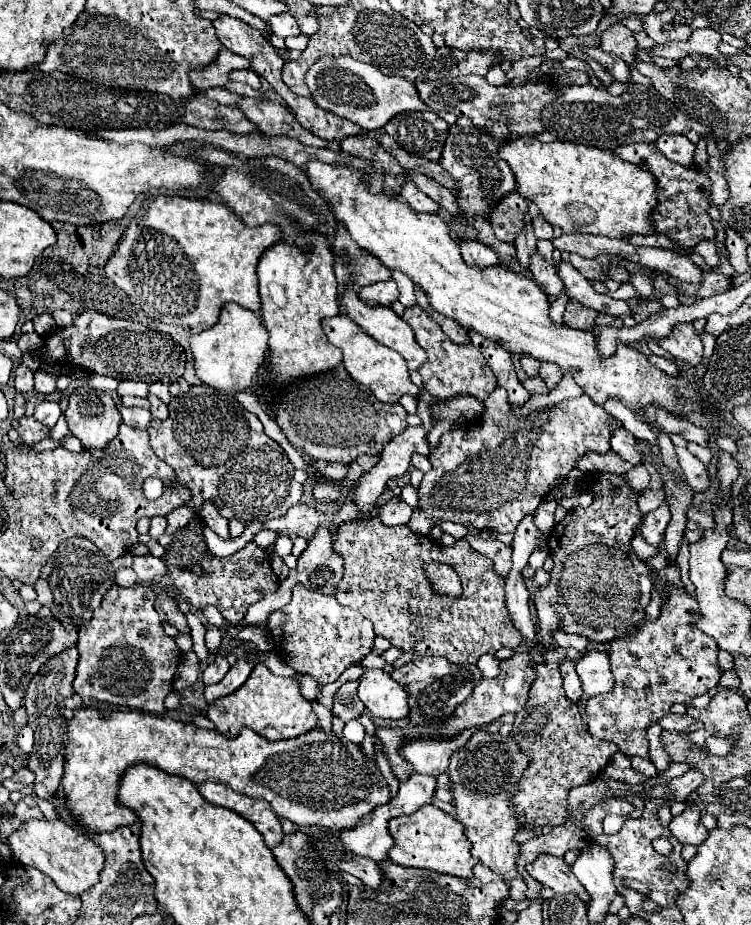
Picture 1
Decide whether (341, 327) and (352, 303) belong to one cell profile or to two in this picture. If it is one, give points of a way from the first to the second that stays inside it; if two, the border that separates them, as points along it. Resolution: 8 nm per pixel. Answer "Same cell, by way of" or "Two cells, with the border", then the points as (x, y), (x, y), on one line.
Two cells, with the border (342, 312), (366, 334), (373, 336), (384, 346), (399, 352), (404, 357), (404, 360), (406, 360), (409, 370)

